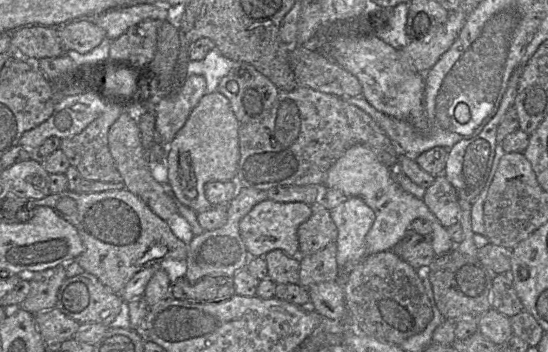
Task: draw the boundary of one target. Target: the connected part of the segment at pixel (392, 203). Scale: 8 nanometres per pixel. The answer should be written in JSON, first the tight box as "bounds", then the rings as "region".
{"bounds":[325,144,455,256],"region":[[[357,144],[349,148],[327,171],[325,188],[341,191],[346,197],[362,199],[375,214],[375,219],[365,236],[366,254],[390,251],[410,228],[414,219],[421,218],[431,224],[431,242],[436,256],[444,255],[455,249],[447,229],[443,227],[423,200],[404,191],[393,179],[392,171],[385,166],[375,152],[366,145]]]}

